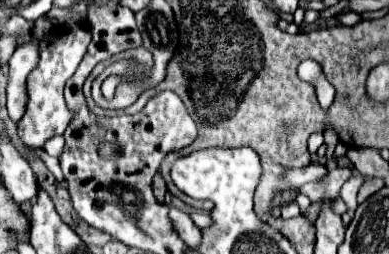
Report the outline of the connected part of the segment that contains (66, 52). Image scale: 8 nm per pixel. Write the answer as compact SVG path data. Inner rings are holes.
M67 25L63 29L67 29L67 31L49 33L41 41L39 63L27 77L29 101L27 101L27 111L25 111L23 119L17 123L17 135L19 135L19 141L31 149L41 147L53 135L63 135L63 131L67 129L67 125L73 117L73 113L65 105L63 87L65 87L65 81L75 73L77 65L81 63L85 51L87 51L87 45L91 41L91 33L87 31L85 25Z

